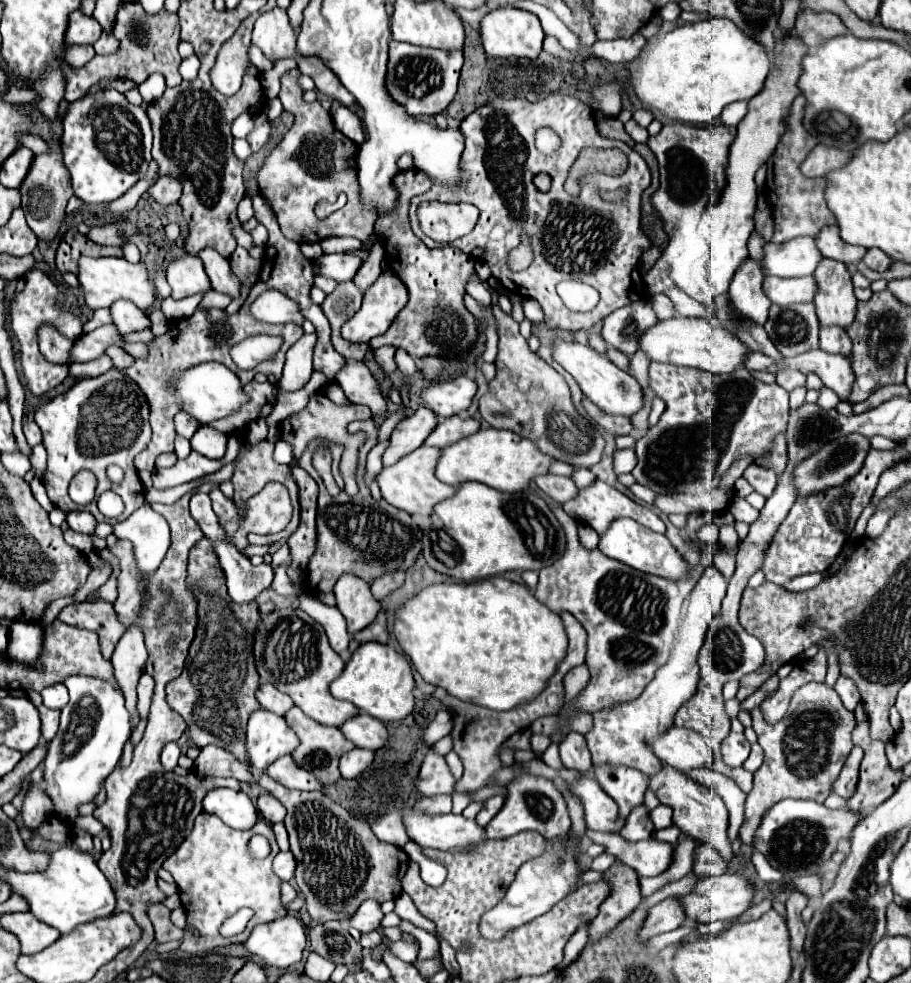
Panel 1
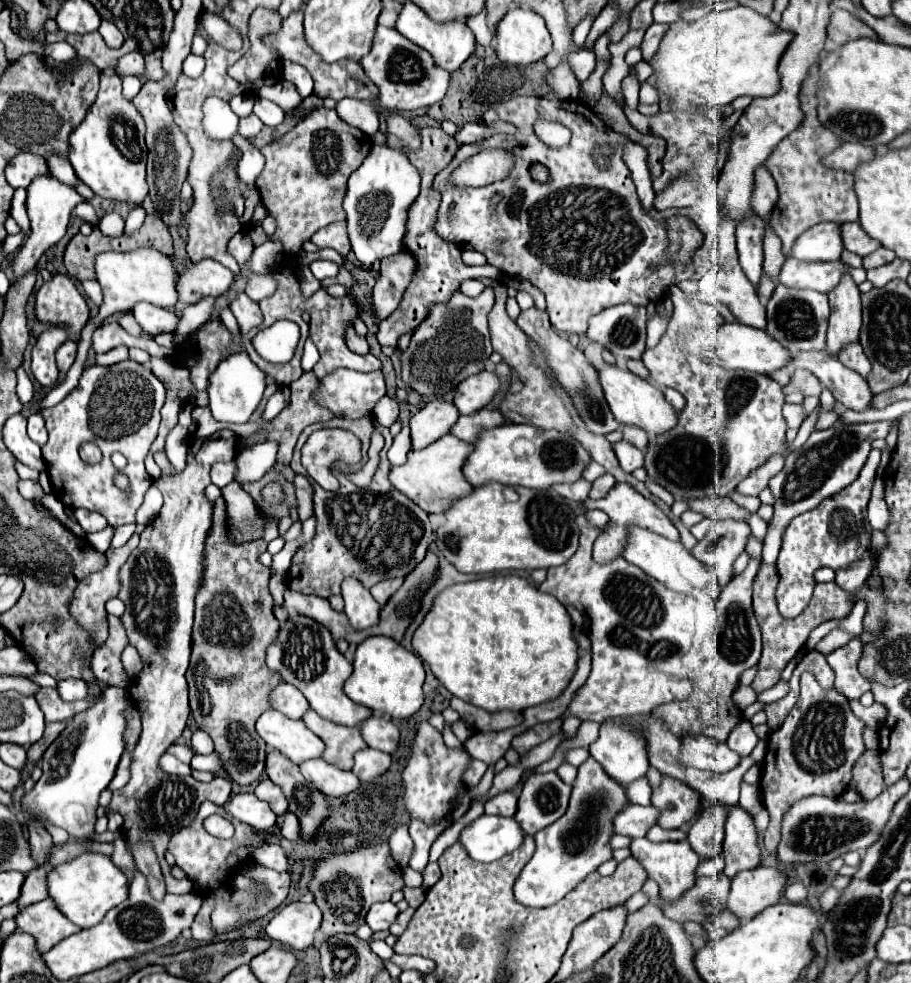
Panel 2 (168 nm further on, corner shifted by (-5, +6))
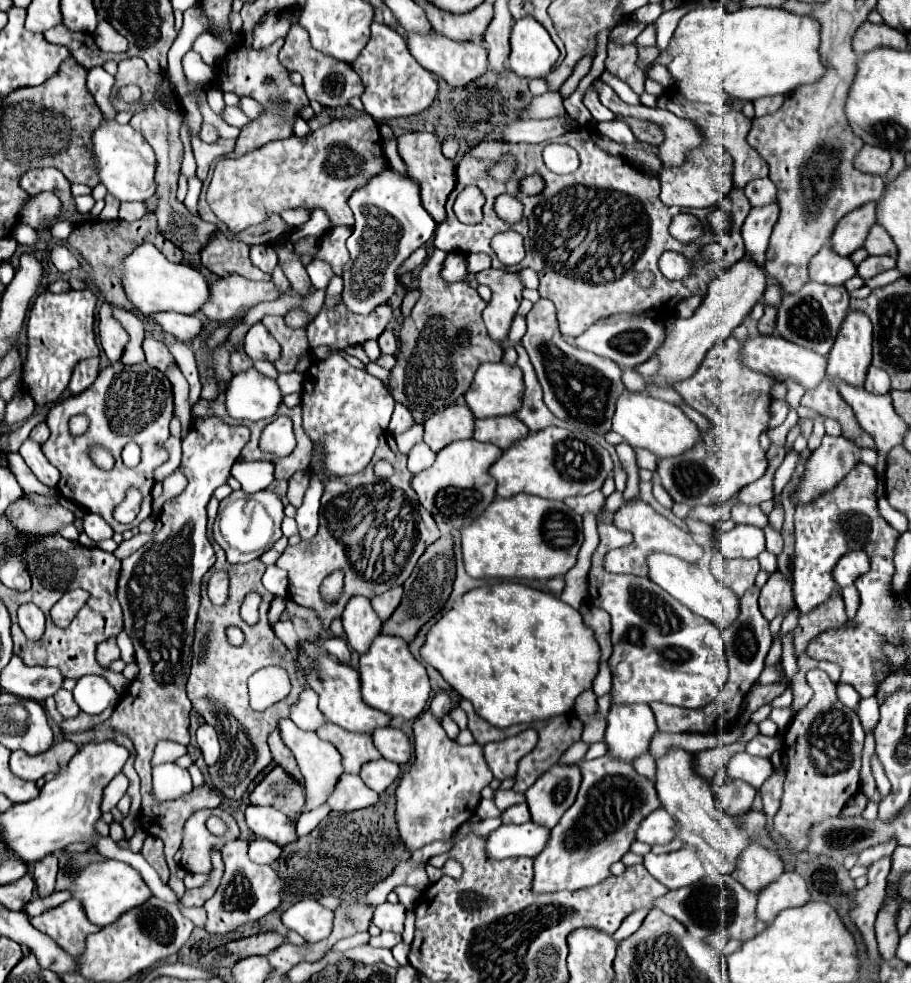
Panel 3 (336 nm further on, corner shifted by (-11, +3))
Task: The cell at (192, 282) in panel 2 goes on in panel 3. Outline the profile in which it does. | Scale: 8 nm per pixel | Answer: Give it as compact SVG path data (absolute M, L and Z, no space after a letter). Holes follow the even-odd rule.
M241 275L219 277L209 283L209 301L201 311L219 323L235 319L245 307L253 307L261 301L273 301L279 293L271 281L249 281Z

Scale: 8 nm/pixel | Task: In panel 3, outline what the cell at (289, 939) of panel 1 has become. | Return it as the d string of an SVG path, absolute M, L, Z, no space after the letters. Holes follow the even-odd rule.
M301 899L281 915L281 921L287 929L297 931L307 943L317 943L331 933L333 913L315 899Z

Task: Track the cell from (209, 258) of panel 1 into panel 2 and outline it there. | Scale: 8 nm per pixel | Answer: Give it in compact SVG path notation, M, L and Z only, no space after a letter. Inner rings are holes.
M241 294L237 300L233 300L231 312L237 318L237 324L239 324L241 334L247 334L249 330L261 326L261 322L263 322L263 314L259 310L259 304L247 300L245 294Z

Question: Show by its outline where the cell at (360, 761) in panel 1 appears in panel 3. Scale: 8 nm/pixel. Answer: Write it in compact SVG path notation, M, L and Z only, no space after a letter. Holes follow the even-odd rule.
M381 757L377 761L365 763L365 767L361 767L359 775L367 787L371 787L377 793L383 793L399 775L399 765Z

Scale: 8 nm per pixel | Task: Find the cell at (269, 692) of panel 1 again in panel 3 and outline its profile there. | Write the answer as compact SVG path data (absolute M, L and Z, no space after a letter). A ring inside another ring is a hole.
M305 689L305 691L299 695L297 703L293 703L289 719L291 719L297 727L301 727L301 729L305 729L305 731L315 731L317 727L321 727L321 725L325 723L325 717L323 717L323 713L317 709L317 693L311 691L311 689Z

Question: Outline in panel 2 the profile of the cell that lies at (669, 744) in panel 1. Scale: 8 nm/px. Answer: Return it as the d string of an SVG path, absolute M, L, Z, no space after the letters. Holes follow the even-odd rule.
M685 736L681 740L681 758L683 764L699 770L711 772L729 772L739 766L741 756L733 752L725 742L711 740L709 736Z

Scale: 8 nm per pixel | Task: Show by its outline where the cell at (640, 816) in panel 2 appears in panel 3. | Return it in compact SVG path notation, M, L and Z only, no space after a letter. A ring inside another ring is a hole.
M663 807L647 815L635 831L635 839L649 845L657 845L657 843L663 845L669 843L673 837L675 837L675 821Z

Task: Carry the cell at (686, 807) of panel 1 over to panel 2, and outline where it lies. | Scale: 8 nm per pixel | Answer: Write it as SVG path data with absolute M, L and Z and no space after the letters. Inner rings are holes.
M739 806L727 808L727 828L725 828L725 874L733 878L737 872L753 870L761 864L759 836L753 824L753 816Z

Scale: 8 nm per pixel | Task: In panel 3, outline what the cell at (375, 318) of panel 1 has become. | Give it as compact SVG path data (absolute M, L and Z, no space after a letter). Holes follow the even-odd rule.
M419 247L417 251L413 251L413 253L405 259L405 263L401 263L401 271L397 271L397 275L401 277L401 275L413 271L415 267L419 267L419 265L425 261L425 257L427 257L427 249L425 249L425 247Z

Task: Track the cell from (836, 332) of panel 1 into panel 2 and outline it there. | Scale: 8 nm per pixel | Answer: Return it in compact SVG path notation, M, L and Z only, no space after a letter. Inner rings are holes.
M851 344L851 348L843 348L843 352L839 352L839 360L841 360L847 368L855 370L857 374L861 374L863 378L867 378L869 372L871 372L871 362L869 362L867 356L863 354L861 344Z

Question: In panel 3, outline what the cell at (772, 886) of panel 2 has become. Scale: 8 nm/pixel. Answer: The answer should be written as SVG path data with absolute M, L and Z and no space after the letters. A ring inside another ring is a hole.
M785 871L777 881L769 883L769 887L763 887L757 897L759 897L755 909L757 919L771 923L779 911L805 905L809 901L809 891L805 879L799 873Z

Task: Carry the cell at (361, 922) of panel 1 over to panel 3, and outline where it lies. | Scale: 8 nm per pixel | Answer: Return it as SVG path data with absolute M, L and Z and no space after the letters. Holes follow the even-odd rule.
M383 903L377 905L373 913L373 923L381 931L393 931L393 933L403 933L403 923L405 923L405 907L401 903Z

